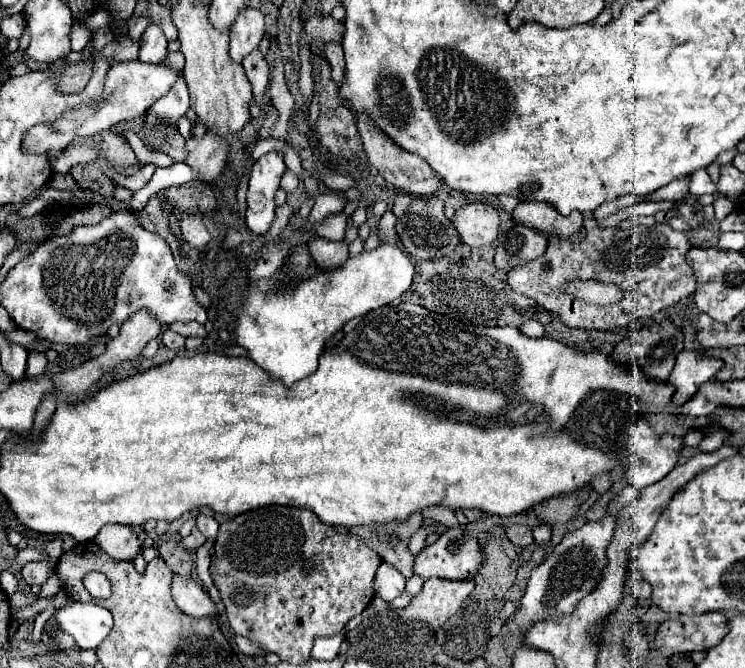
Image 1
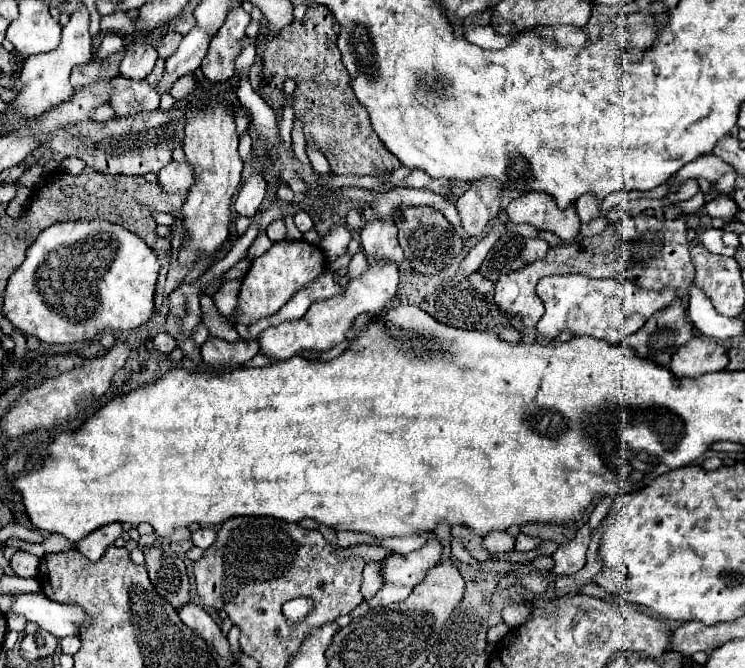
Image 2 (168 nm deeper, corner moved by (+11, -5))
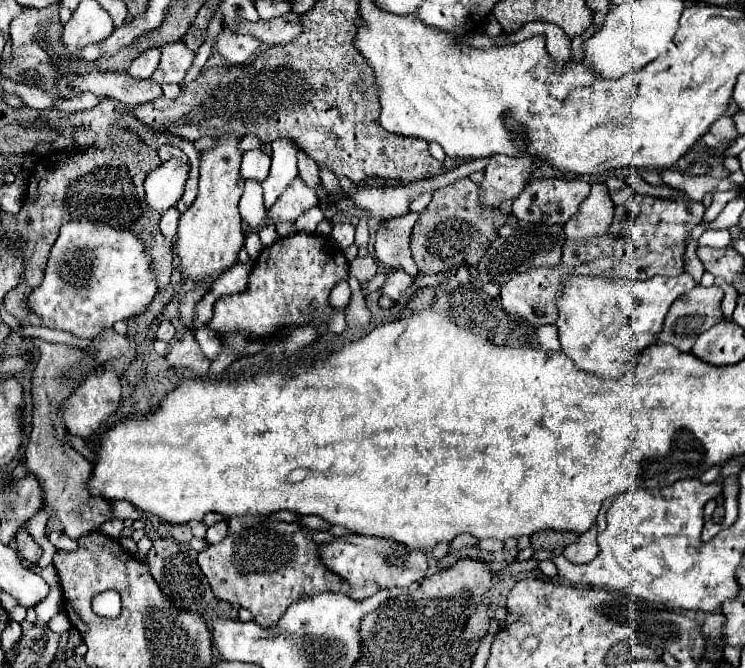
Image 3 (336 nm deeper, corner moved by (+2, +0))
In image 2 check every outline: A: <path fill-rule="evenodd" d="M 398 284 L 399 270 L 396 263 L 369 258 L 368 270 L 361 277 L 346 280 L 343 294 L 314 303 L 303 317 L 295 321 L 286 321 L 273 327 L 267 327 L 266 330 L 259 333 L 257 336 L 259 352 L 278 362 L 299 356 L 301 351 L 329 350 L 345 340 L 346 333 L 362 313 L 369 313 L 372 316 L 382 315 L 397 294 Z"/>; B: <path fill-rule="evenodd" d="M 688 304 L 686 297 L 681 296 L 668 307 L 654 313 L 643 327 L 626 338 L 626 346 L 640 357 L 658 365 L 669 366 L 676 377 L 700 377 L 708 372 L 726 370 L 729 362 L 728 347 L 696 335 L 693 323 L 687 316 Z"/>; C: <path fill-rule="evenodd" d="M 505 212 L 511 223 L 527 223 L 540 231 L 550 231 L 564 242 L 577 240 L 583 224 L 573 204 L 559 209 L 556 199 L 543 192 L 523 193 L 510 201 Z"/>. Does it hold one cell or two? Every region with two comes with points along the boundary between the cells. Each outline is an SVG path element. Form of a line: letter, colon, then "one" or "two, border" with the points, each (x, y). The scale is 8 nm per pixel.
A: one
B: two, border (695, 336), (682, 344), (672, 354), (668, 362), (669, 365)
C: one

